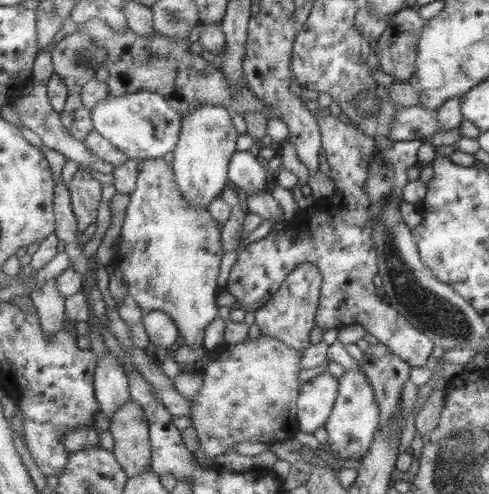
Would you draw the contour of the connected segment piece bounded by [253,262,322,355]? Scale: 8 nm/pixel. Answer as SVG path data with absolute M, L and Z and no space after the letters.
M303 262L295 266L285 276L281 286L271 294L269 301L254 311L254 324L258 327L260 335L275 338L290 350L295 350L302 355L302 352L310 346L309 334L315 325L314 317L318 307L321 281L321 274L313 264Z

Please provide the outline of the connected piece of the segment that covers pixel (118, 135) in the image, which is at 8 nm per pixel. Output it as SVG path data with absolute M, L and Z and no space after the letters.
M139 89L123 96L107 95L90 111L93 130L129 159L159 159L175 148L182 115L172 110L158 94Z

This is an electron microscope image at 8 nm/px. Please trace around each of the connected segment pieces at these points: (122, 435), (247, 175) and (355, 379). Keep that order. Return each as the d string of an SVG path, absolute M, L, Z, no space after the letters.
M133 399L119 405L108 429L114 443L112 454L128 477L137 476L151 464L148 422L141 405Z
M235 150L229 159L227 178L232 187L241 190L242 195L263 192L269 175L249 151Z
M345 371L338 380L338 392L324 428L328 434L326 444L339 459L361 459L371 445L376 432L379 408L375 396L362 371Z

